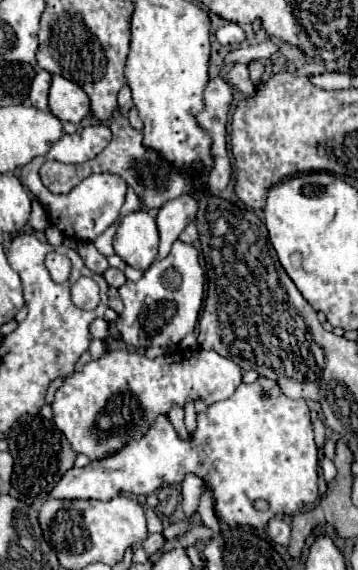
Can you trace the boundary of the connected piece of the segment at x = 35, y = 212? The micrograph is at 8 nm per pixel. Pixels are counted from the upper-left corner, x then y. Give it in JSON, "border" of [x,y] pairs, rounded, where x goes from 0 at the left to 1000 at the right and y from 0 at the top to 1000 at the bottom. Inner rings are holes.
{"border":[[[89,349],[89,374],[84,374],[84,398],[95,402],[95,405],[128,405],[134,398],[140,398],[140,388],[128,384],[134,377],[128,377],[128,370],[123,370],[123,363],[101,353],[101,349]]]}

